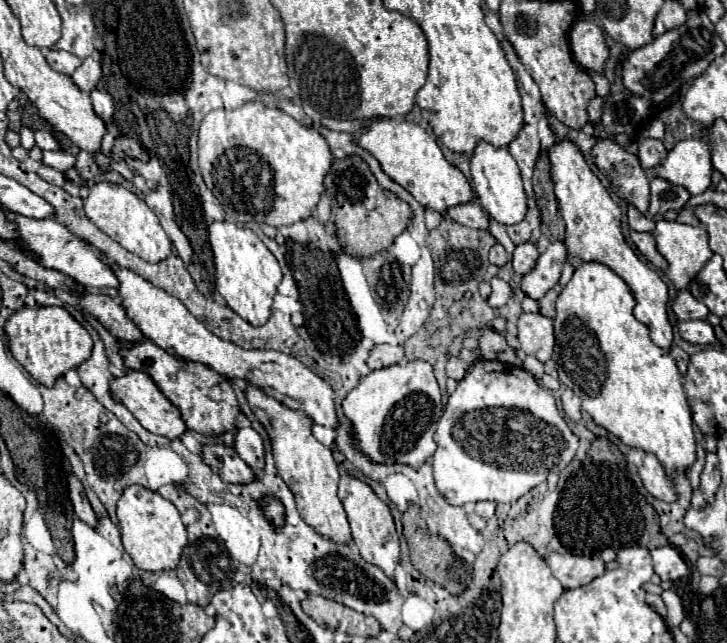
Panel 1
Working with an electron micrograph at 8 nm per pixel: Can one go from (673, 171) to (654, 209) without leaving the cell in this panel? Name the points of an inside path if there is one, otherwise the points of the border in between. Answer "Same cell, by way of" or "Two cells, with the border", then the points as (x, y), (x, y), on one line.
Two cells, with the border (653, 174), (663, 177), (674, 185), (684, 187), (691, 196)

